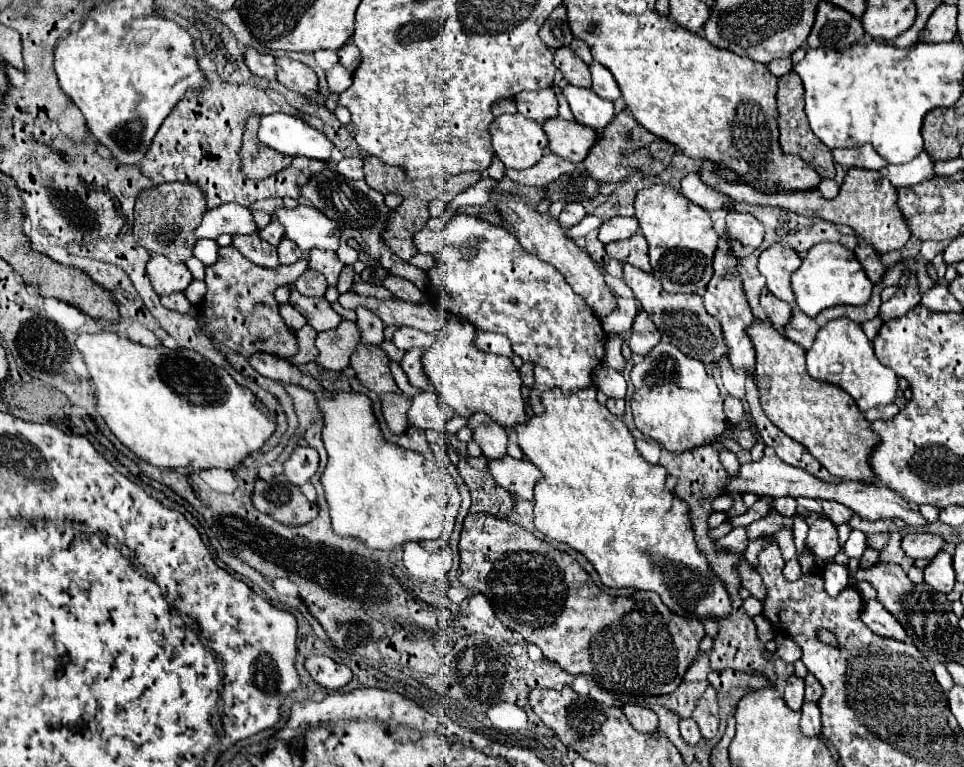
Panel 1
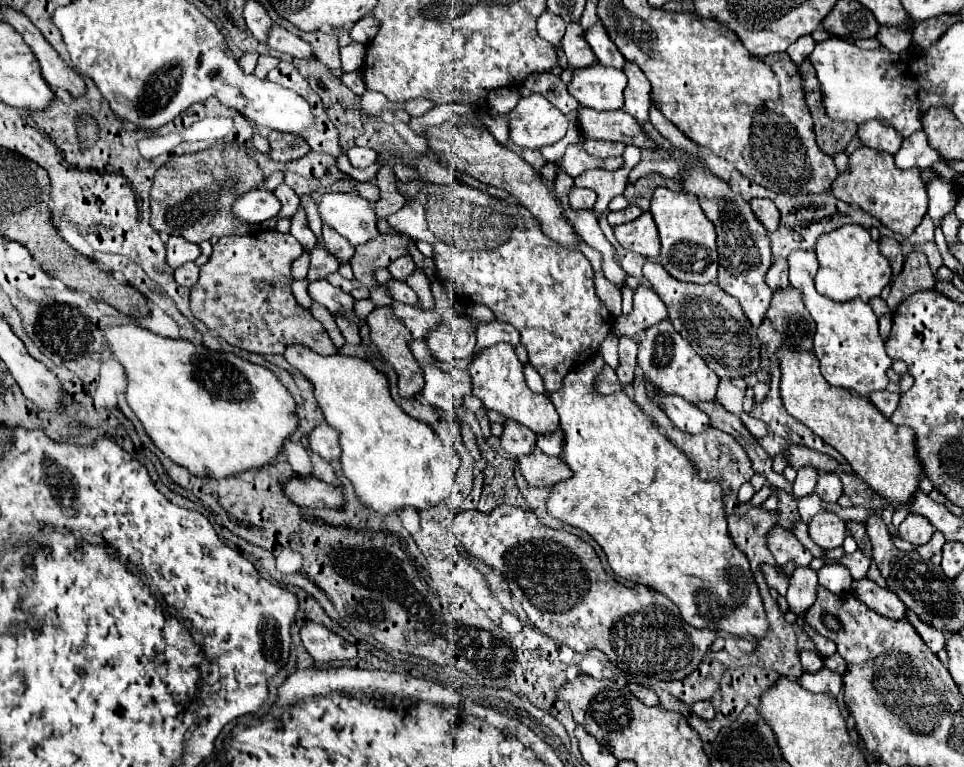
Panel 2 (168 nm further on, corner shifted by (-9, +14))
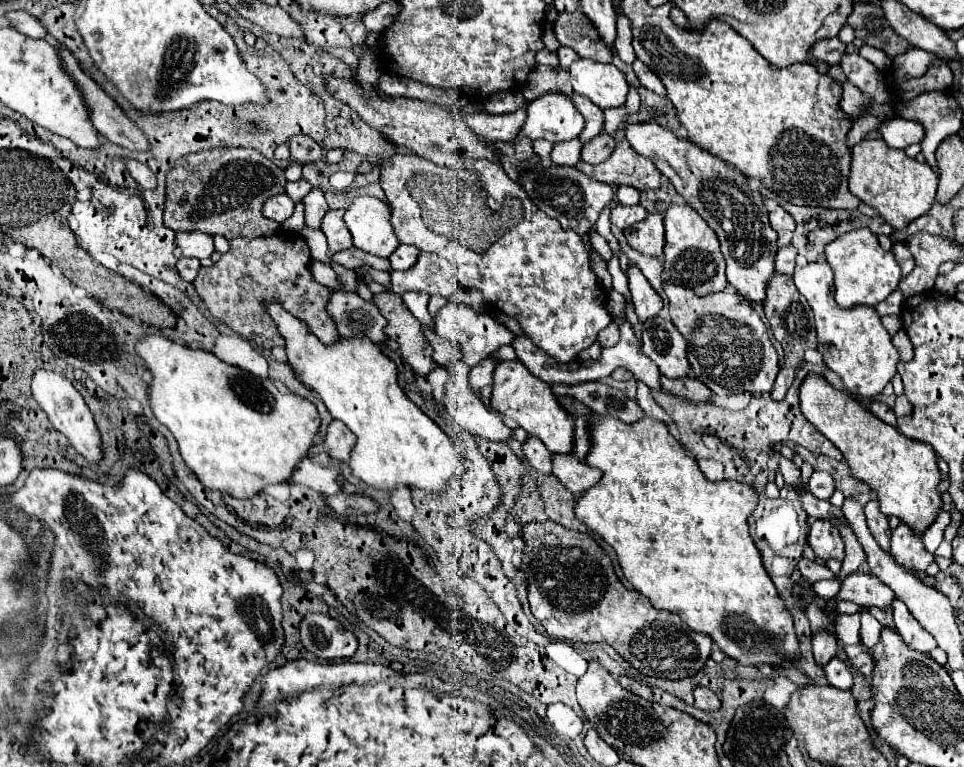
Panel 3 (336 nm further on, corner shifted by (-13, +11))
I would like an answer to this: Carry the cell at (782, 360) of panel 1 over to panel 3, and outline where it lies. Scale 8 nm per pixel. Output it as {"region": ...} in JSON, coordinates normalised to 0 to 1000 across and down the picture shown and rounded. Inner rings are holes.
{"region":[[[839,486],[835,492],[835,497],[831,499],[831,505],[829,505],[829,531],[831,531],[833,544],[874,591],[877,601],[883,609],[885,622],[889,622],[891,627],[897,627],[910,643],[916,671],[933,674],[939,684],[949,687],[949,695],[957,695],[968,682],[972,666],[976,664],[976,645],[972,640],[972,632],[976,627],[976,617],[972,611],[970,585],[964,578],[955,578],[955,575],[947,575],[947,572],[939,570],[928,557],[910,546],[901,533],[897,533],[883,515],[879,515],[872,507],[866,507],[856,492],[852,492],[848,486]]]}

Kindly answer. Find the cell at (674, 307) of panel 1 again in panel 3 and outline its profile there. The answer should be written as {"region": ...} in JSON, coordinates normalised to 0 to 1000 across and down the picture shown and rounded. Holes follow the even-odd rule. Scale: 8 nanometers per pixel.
{"region":[[[690,366],[688,377],[694,387],[696,419],[713,445],[713,465],[727,499],[731,499],[742,515],[800,510],[808,486],[806,458],[800,450],[794,421],[775,390],[754,379],[725,387],[719,377],[698,372],[696,366]]]}

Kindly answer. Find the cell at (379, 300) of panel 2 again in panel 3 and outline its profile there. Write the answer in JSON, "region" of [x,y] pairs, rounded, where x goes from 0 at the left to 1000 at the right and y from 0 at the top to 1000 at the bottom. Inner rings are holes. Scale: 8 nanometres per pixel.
{"region":[[[437,330],[433,346],[428,346],[424,353],[406,356],[406,372],[401,377],[412,385],[422,379],[441,379],[445,385],[457,385],[466,390],[476,377],[473,352],[460,335]]]}

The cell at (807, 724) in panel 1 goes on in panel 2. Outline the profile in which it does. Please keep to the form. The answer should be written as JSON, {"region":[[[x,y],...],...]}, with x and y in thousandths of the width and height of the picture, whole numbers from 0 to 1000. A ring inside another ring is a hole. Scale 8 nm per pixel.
{"region":[[[852,871],[850,876],[835,876],[831,884],[829,884],[829,892],[837,900],[843,900],[843,902],[862,902],[864,907],[870,905],[872,900],[872,881],[860,871]]]}

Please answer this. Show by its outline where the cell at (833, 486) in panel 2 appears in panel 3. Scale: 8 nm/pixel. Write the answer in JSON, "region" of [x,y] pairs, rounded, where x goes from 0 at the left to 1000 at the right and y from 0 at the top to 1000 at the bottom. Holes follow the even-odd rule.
{"region":[[[845,614],[839,625],[839,632],[837,638],[848,648],[848,651],[860,651],[866,640],[866,627],[860,617],[854,617],[854,614]]]}

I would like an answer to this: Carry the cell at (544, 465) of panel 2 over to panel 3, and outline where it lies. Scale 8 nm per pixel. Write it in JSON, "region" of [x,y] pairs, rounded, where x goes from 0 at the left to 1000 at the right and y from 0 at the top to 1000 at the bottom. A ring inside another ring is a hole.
{"region":[[[574,593],[574,619],[580,630],[601,648],[607,638],[615,635],[623,625],[623,614],[609,609],[605,601],[594,598],[592,593]]]}

